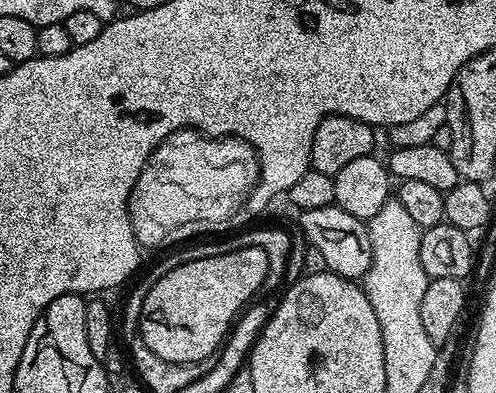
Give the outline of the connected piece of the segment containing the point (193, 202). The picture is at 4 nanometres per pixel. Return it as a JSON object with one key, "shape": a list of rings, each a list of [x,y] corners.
{"shape":[[[188,128],[176,130],[158,144],[129,197],[129,223],[133,229],[134,243],[138,247],[161,246],[168,234],[177,234],[184,226],[193,226],[196,222],[217,226],[237,213],[240,215],[260,175],[257,153],[251,144],[241,138],[210,138]]]}

